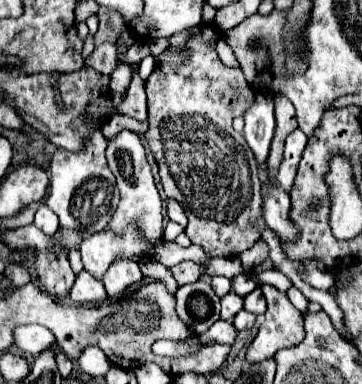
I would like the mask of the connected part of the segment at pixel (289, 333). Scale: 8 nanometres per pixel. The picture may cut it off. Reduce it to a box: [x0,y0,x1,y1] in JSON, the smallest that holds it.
[246,284,304,362]

